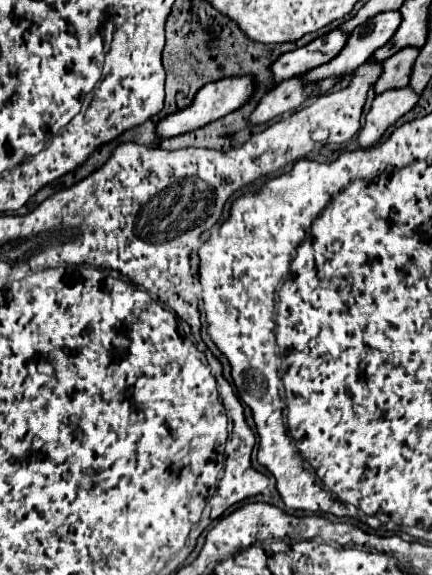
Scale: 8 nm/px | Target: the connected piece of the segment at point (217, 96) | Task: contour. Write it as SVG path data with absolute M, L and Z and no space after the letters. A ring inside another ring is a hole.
M229 77L229 79L221 79L221 81L215 81L215 83L207 83L205 87L201 87L195 95L195 99L185 107L185 109L179 109L175 113L169 113L165 115L157 125L155 125L155 135L161 137L161 139L167 139L167 137L175 137L175 135L181 135L181 133L187 133L187 131L193 131L193 129L199 129L231 111L235 111L237 107L241 107L243 103L249 101L253 93L253 81L251 77Z

